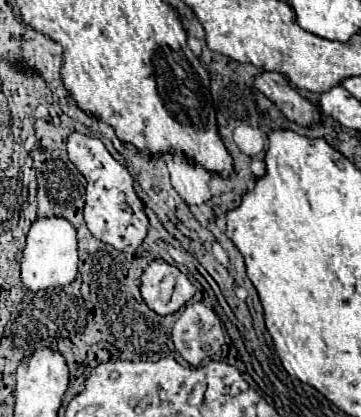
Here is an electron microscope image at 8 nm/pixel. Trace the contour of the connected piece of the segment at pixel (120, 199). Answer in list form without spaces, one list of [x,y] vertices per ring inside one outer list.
[[[73,132],[67,140],[67,154],[69,160],[75,164],[75,168],[87,180],[83,216],[91,234],[97,240],[111,244],[118,251],[135,254],[147,236],[149,218],[145,214],[141,200],[133,190],[133,178],[127,172],[127,168],[107,152],[107,148],[99,138],[91,138],[77,132]]]

